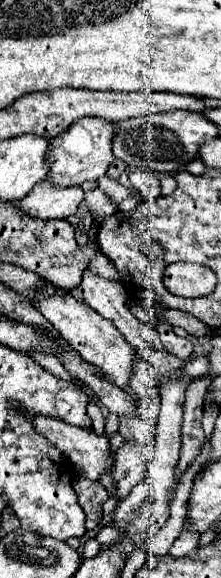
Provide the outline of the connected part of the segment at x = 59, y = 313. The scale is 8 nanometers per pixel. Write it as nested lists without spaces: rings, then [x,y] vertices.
[[[73,295],[45,297],[45,301],[41,301],[41,305],[35,307],[43,313],[45,319],[51,321],[51,325],[55,325],[61,337],[69,341],[69,345],[73,345],[73,349],[77,349],[77,353],[85,361],[97,365],[109,377],[109,381],[113,381],[121,389],[129,385],[129,377],[133,375],[133,359],[137,357],[137,351],[125,341],[125,337],[121,337],[119,329],[109,319],[101,317],[95,309],[89,309],[89,305],[85,305],[81,299],[75,299]]]

